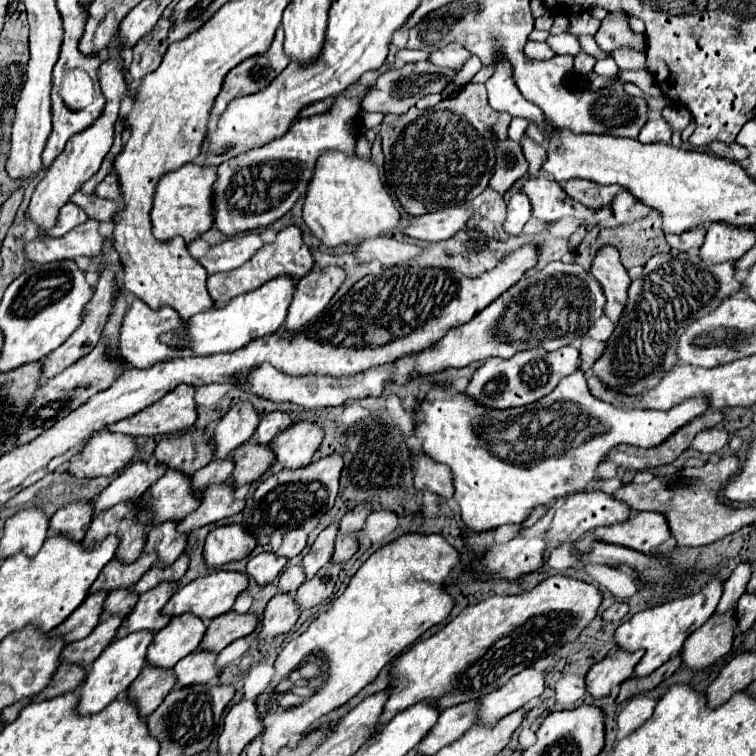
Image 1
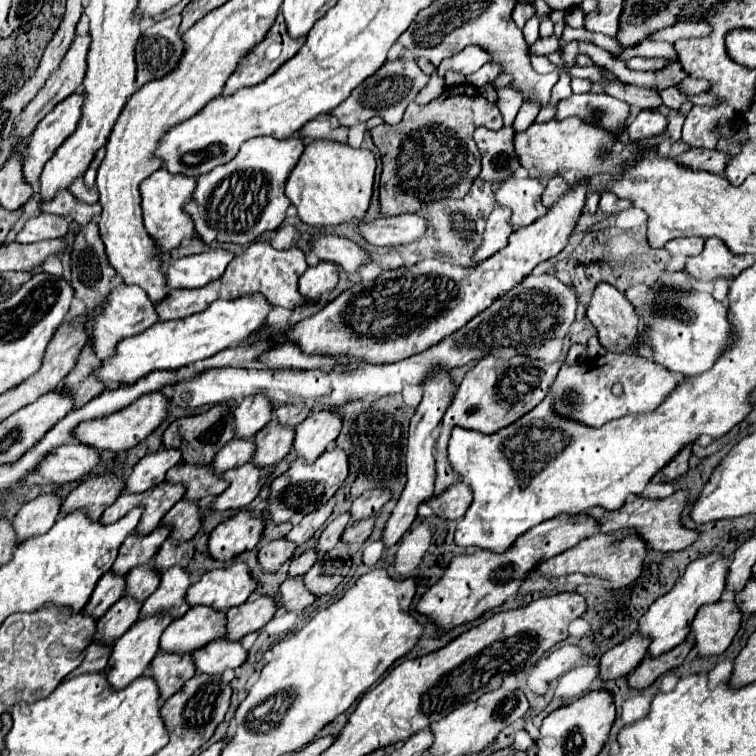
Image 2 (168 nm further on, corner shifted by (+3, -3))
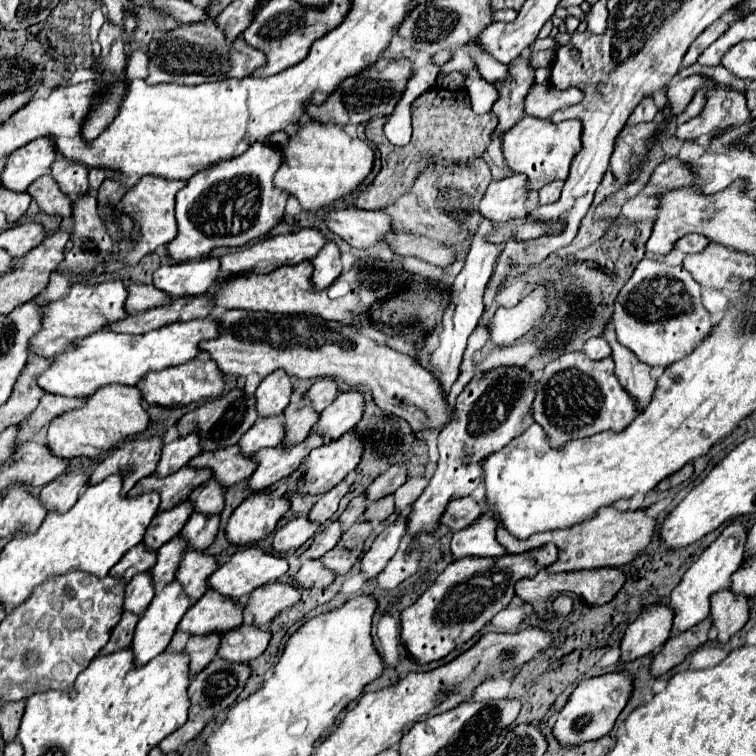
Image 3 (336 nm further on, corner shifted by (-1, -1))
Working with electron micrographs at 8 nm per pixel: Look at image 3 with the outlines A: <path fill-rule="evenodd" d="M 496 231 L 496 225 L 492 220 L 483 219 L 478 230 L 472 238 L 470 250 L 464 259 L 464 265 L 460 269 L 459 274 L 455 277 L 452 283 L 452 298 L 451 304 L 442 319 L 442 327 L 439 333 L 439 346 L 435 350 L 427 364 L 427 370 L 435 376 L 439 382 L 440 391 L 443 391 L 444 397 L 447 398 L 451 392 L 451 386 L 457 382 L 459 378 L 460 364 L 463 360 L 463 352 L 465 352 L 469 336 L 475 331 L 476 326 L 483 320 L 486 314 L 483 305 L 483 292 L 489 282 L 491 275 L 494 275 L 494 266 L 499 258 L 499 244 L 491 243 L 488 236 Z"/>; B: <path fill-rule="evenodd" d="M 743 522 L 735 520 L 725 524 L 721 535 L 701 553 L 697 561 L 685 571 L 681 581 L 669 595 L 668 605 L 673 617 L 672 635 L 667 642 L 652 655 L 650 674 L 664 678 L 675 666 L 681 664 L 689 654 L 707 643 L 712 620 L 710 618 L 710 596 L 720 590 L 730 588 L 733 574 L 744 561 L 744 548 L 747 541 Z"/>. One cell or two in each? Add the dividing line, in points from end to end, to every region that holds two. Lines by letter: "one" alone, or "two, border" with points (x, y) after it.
A: one
B: two, border (709, 617), (705, 617), (698, 624), (672, 635)

